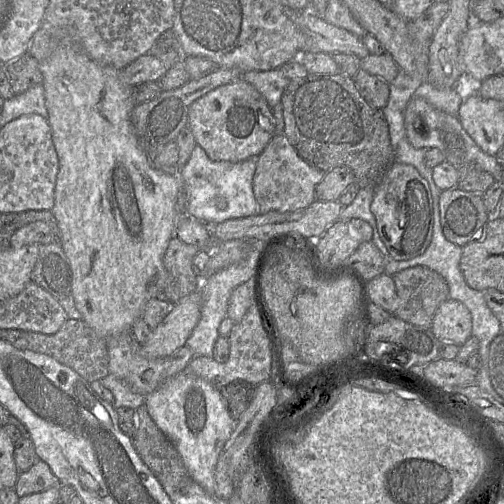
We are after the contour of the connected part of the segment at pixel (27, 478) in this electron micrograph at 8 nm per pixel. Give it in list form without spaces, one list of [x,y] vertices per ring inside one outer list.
[[[38,459],[28,470],[21,472],[14,487],[19,498],[43,492],[51,487],[60,487],[61,482],[52,473],[49,465]]]

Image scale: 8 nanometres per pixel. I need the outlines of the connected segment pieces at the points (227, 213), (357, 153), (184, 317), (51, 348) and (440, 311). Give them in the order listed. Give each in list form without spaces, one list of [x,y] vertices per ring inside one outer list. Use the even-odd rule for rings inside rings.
[[[196,144],[188,162],[177,171],[187,195],[188,215],[204,223],[222,223],[260,214],[252,186],[257,157],[240,162],[213,161],[203,148]]]
[[[309,73],[304,78],[290,81],[282,94],[281,103],[285,123],[284,134],[299,155],[311,166],[324,172],[336,167],[347,167],[361,188],[376,189],[396,162],[388,123],[382,110],[372,107],[362,97],[353,78],[341,73],[335,75]]]
[[[198,290],[172,306],[171,312],[141,344],[144,356],[162,358],[186,345],[200,318],[201,295]]]
[[[68,319],[54,334],[27,332],[28,349],[49,355],[77,372],[88,383],[110,374],[106,340],[83,320]]]
[[[447,299],[436,310],[431,331],[438,340],[461,346],[472,335],[472,317],[460,301]]]

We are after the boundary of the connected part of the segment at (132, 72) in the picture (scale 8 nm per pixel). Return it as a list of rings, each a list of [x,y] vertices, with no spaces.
[[[146,53],[122,70],[122,80],[136,87],[144,82],[160,80],[168,70],[159,58]]]

